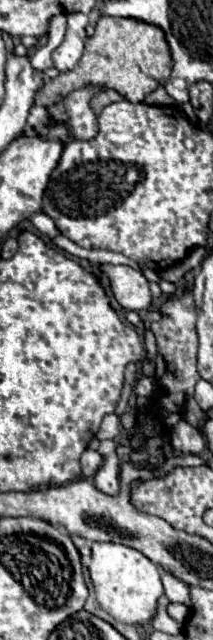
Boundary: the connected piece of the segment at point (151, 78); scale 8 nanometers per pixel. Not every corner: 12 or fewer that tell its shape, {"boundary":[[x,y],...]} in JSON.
{"boundary":[[100,17],[38,99],[94,85],[142,103],[172,71],[162,29]]}

